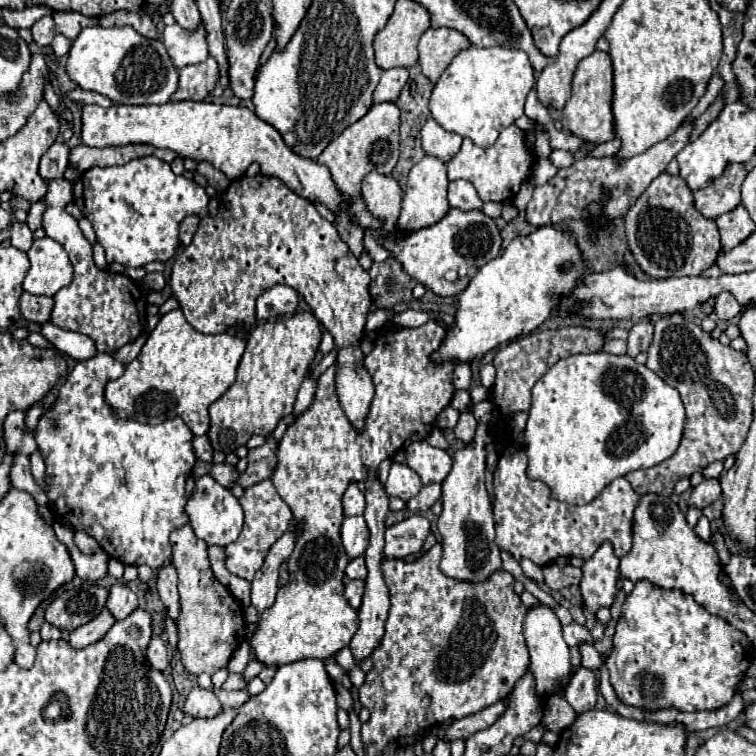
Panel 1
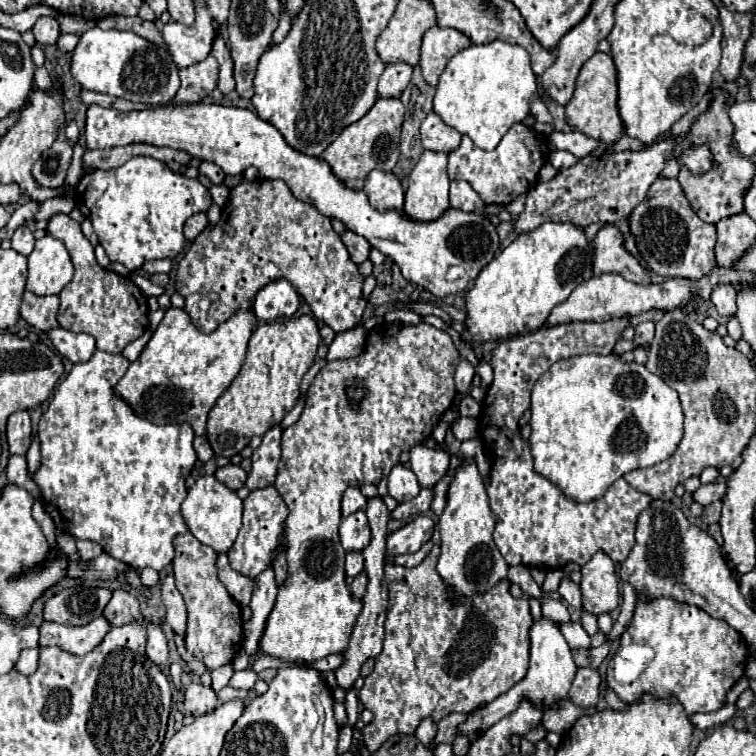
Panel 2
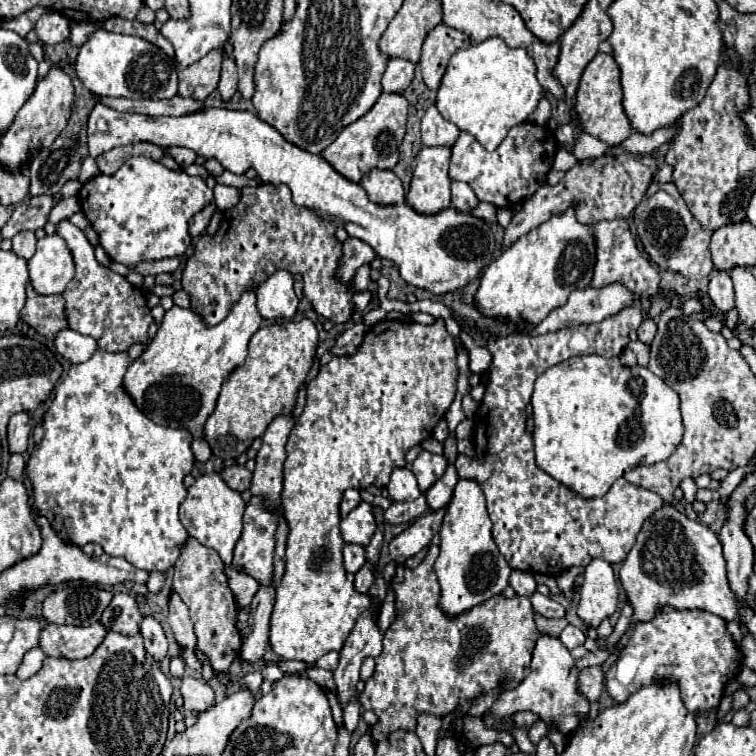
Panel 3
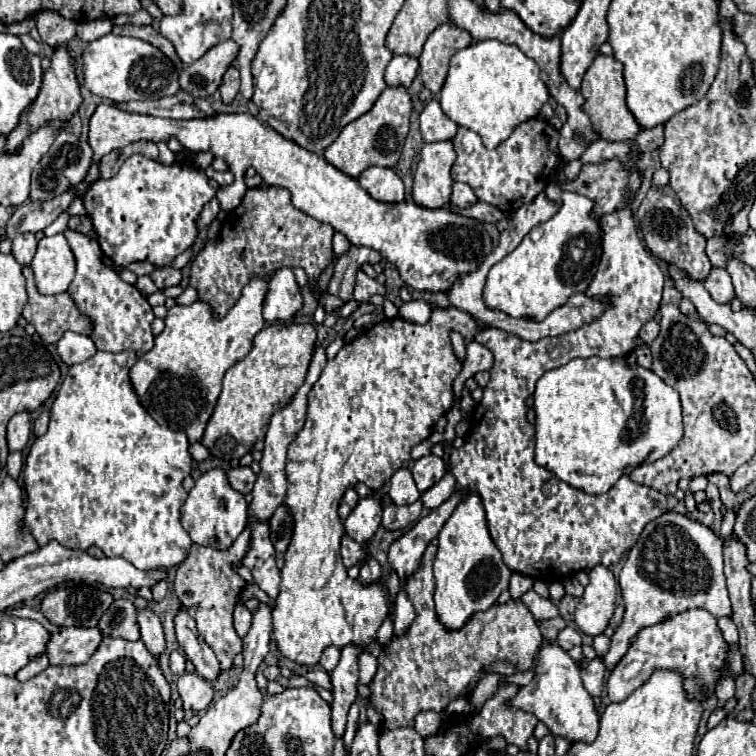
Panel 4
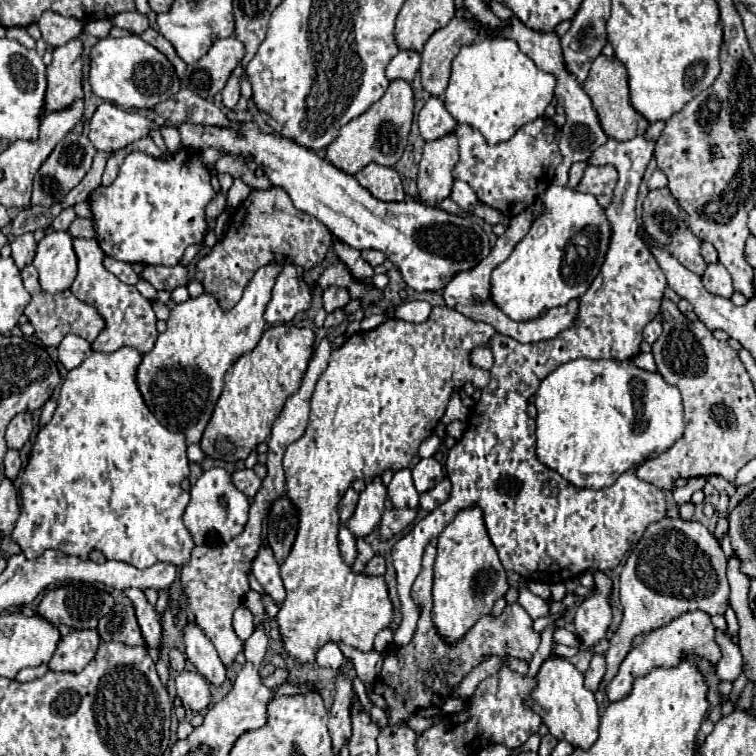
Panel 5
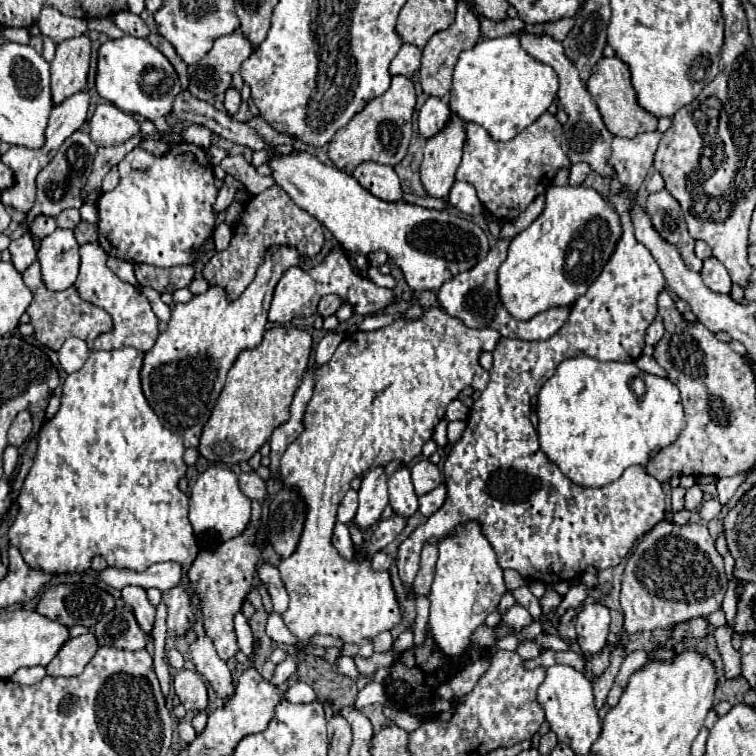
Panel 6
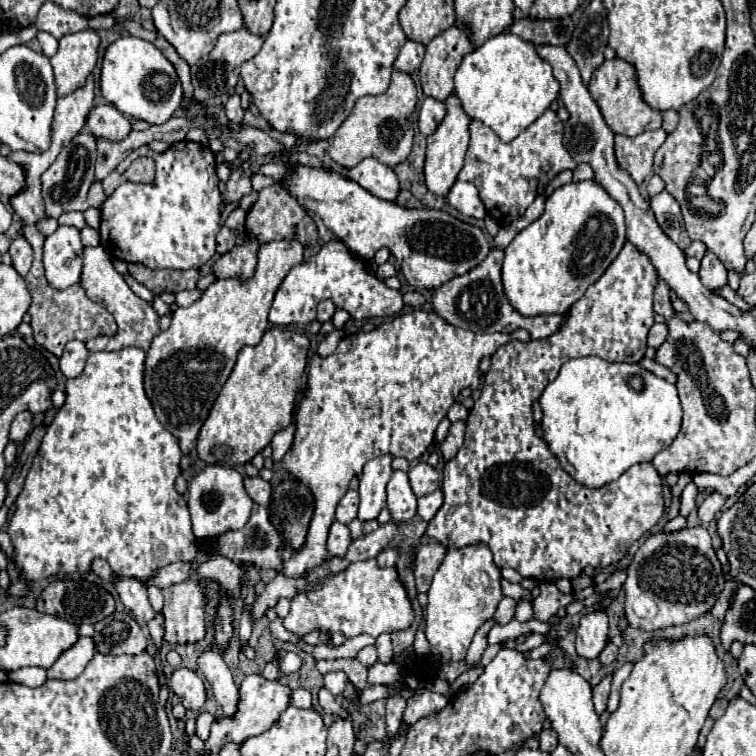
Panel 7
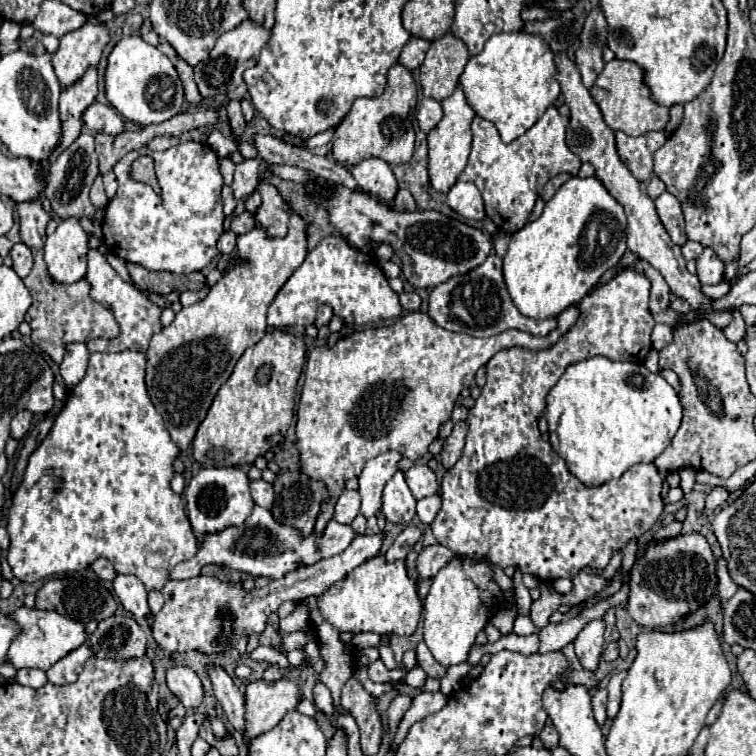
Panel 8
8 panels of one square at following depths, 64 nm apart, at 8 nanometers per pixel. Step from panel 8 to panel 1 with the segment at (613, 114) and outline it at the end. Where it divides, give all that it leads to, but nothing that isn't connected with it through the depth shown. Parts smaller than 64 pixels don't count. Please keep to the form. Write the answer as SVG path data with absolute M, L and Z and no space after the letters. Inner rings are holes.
M592 52L580 60L572 78L572 96L562 110L562 126L584 142L600 144L614 138L612 120L612 60L606 52Z

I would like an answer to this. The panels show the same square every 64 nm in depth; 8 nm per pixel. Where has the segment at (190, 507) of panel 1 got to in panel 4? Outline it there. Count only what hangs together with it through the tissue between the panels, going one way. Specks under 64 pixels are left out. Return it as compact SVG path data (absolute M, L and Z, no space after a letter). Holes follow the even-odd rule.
M214 468L202 474L192 486L188 500L182 506L182 526L190 534L192 542L200 546L212 546L218 550L228 550L232 542L248 524L248 504L240 492L236 492L224 474L224 470Z

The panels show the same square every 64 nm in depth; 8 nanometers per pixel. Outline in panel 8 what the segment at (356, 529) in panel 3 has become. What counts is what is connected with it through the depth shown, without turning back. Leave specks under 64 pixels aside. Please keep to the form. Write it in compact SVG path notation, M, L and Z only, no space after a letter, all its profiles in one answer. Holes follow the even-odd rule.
M386 452L366 462L362 474L360 474L360 496L362 496L362 508L360 514L364 518L376 516L382 508L382 490L384 484L398 472L398 460L402 456L398 452Z

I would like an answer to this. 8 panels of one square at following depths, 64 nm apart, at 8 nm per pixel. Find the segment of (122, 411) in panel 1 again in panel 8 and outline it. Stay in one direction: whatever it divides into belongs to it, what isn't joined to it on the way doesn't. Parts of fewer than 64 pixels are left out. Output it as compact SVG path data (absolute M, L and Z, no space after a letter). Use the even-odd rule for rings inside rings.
M290 212L290 224L288 234L284 238L266 238L266 232L262 228L254 228L248 234L238 236L238 256L244 260L234 270L224 274L208 292L208 296L188 308L182 308L174 322L166 328L162 328L158 334L152 336L150 348L146 350L146 388L150 394L152 404L156 406L158 414L164 418L164 424L172 436L172 442L180 448L182 456L186 456L186 450L190 448L198 426L206 418L206 412L220 390L220 386L230 378L238 358L248 346L254 346L264 334L266 334L266 310L272 304L278 290L284 286L284 282L292 276L292 272L304 262L308 250L306 250L306 228L308 224L298 212Z

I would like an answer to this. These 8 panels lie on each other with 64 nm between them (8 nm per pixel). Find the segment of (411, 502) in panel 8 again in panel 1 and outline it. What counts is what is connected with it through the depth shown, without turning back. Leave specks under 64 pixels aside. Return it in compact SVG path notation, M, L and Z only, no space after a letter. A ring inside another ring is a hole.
M394 462L384 486L386 486L388 496L398 496L408 502L412 496L420 492L422 482L420 482L420 476L412 468L408 468L406 464Z

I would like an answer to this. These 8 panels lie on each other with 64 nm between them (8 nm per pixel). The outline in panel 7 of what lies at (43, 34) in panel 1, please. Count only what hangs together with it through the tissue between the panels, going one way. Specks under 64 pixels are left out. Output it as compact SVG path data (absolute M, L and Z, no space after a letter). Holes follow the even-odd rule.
M46 2L36 18L34 24L38 30L44 30L48 34L52 34L56 40L60 40L66 34L74 34L74 32L82 32L88 28L88 20L72 10L64 10L54 2Z

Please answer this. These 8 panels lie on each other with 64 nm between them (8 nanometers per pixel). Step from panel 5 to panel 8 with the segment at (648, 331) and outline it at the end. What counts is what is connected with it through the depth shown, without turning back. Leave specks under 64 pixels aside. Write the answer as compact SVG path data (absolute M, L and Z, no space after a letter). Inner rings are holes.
M656 324L654 330L652 330L650 340L652 340L652 346L656 350L668 346L672 342L672 326L668 326L668 324Z

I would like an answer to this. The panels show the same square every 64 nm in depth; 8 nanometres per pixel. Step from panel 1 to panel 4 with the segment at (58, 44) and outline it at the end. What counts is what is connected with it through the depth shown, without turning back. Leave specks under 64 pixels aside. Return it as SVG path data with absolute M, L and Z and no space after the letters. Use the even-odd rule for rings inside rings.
M92 20L92 22L80 22L76 26L76 36L82 42L92 42L104 34L108 34L112 30L112 22L110 20Z

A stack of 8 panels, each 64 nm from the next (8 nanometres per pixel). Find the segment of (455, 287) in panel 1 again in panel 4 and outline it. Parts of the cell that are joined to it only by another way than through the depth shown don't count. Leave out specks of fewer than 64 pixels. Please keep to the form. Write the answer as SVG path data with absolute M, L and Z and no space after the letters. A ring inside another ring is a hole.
M112 102L96 106L90 118L90 148L94 152L84 182L100 178L99 161L104 154L124 148L138 140L168 142L174 136L184 148L194 152L212 152L228 164L228 170L240 180L248 166L254 166L262 180L270 186L288 188L292 204L310 214L312 218L332 224L334 230L346 234L350 244L374 248L382 258L396 264L402 280L414 290L446 292L462 276L474 272L480 262L492 252L492 238L472 218L464 218L448 208L428 210L414 202L384 204L368 196L360 188L358 180L346 176L332 164L314 152L300 148L296 142L286 140L274 128L264 126L250 114L214 114L208 118L192 120L168 120L144 114L132 114L118 110ZM478 232L476 238L470 234Z

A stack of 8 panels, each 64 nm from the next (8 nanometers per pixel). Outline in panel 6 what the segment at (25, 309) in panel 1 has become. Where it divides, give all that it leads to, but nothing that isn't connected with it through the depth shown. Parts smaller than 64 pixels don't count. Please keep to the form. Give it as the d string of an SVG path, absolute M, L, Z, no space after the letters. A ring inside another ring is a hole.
M34 262L30 268L26 268L22 276L24 276L24 284L34 294L34 300L32 300L32 304L28 306L26 312L30 316L30 324L34 326L34 336L40 344L44 344L52 350L60 350L60 346L64 344L64 340L68 336L76 336L76 338L82 338L82 340L90 342L96 336L112 330L110 316L102 308L80 300L76 288L68 288L68 290L62 290L62 292L50 292L42 282L38 262Z

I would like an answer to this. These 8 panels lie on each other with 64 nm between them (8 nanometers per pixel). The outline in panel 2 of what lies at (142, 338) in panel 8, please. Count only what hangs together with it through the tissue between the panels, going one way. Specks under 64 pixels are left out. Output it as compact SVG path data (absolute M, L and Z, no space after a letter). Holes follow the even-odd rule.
M54 214L48 220L46 232L58 238L60 242L64 242L76 270L72 282L58 294L60 296L60 308L58 308L60 328L90 334L94 336L98 350L120 354L126 348L126 344L142 336L144 330L148 328L146 296L128 276L120 276L112 270L98 266L94 258L94 246L84 238L80 224L74 222L68 214Z

